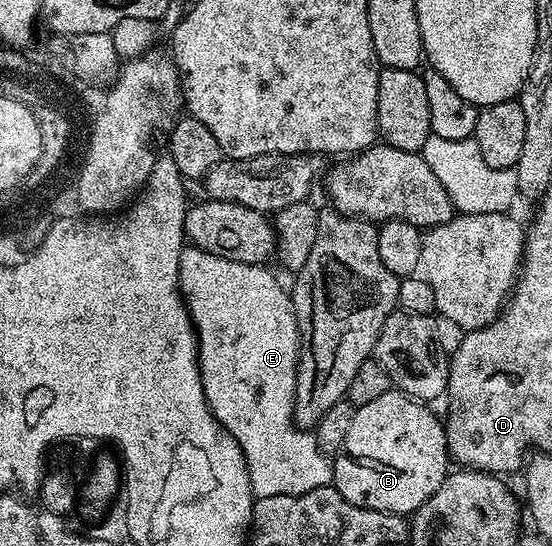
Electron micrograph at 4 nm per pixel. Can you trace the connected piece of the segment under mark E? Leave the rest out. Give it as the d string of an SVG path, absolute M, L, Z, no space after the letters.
M189 245L181 254L177 274L181 297L189 308L193 330L197 332L197 360L201 362L203 393L213 416L239 445L256 498L302 495L328 486L333 479L332 462L317 444L316 434L312 430L302 430L294 422L294 400L299 395L297 358L301 351L303 355L303 331L297 328L294 300L291 295L289 299L269 269L265 265L224 259L220 253Z

